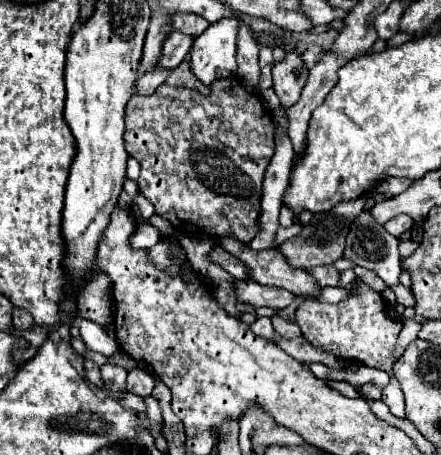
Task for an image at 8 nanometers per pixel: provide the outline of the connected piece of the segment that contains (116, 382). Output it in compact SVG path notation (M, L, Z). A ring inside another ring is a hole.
M106 364L100 370L102 370L102 378L106 382L106 388L110 392L122 392L122 390L126 390L126 374L128 374L126 368L116 366L116 364Z

